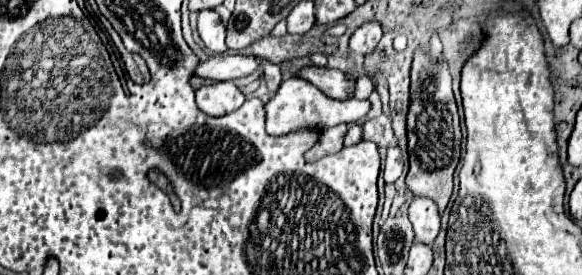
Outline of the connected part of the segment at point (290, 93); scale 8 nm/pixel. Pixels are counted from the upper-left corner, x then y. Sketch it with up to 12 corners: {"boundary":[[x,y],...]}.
{"boundary":[[300,77],[266,103],[266,131],[356,123],[368,101],[334,101]]}

